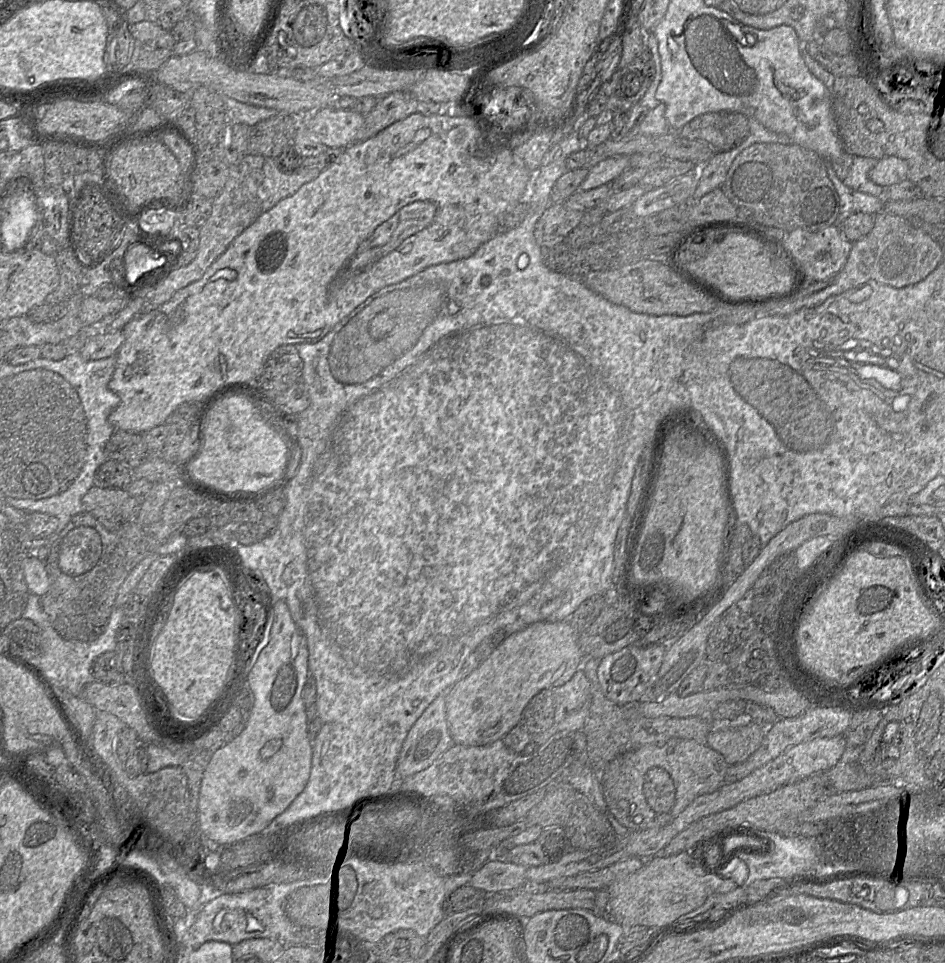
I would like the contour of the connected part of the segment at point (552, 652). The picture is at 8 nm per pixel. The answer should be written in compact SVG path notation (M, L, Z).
M568 621L535 622L508 635L470 675L451 687L446 697L449 732L455 744L486 746L503 739L520 722L522 712L533 696L544 689L554 689L568 682L578 670L584 670L586 658L578 643L579 633Z

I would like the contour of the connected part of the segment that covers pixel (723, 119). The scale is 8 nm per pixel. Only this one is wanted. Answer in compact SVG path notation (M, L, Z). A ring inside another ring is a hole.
M711 112L697 116L675 132L685 139L705 141L715 152L723 152L746 139L749 123L748 117L740 112Z

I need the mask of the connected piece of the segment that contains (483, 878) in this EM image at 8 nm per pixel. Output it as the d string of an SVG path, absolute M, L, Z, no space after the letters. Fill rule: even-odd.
M488 860L471 878L470 886L487 894L524 886L527 867L511 862Z

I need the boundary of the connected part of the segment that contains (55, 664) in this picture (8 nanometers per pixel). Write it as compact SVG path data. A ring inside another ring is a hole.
M30 594L22 618L33 621L42 632L42 654L35 659L28 659L46 675L54 687L68 691L74 696L81 696L84 686L92 682L92 663L99 655L116 650L115 633L123 618L123 607L114 607L104 632L93 641L64 639L52 626L41 606L41 597Z

